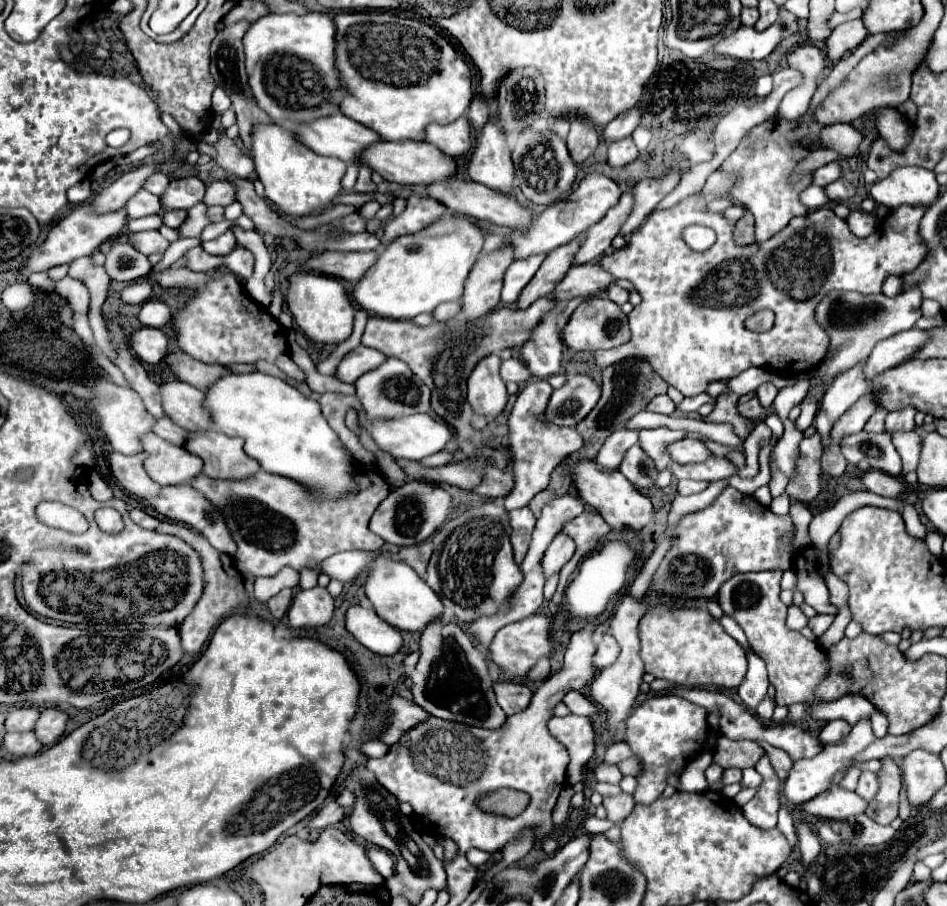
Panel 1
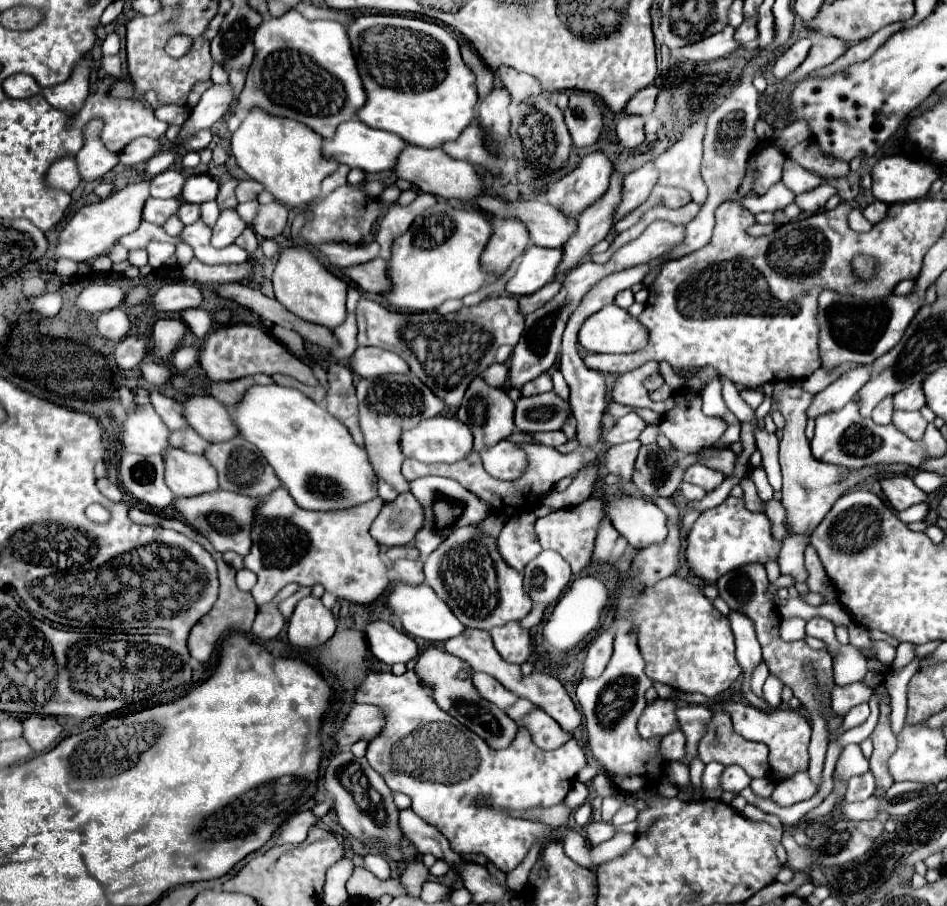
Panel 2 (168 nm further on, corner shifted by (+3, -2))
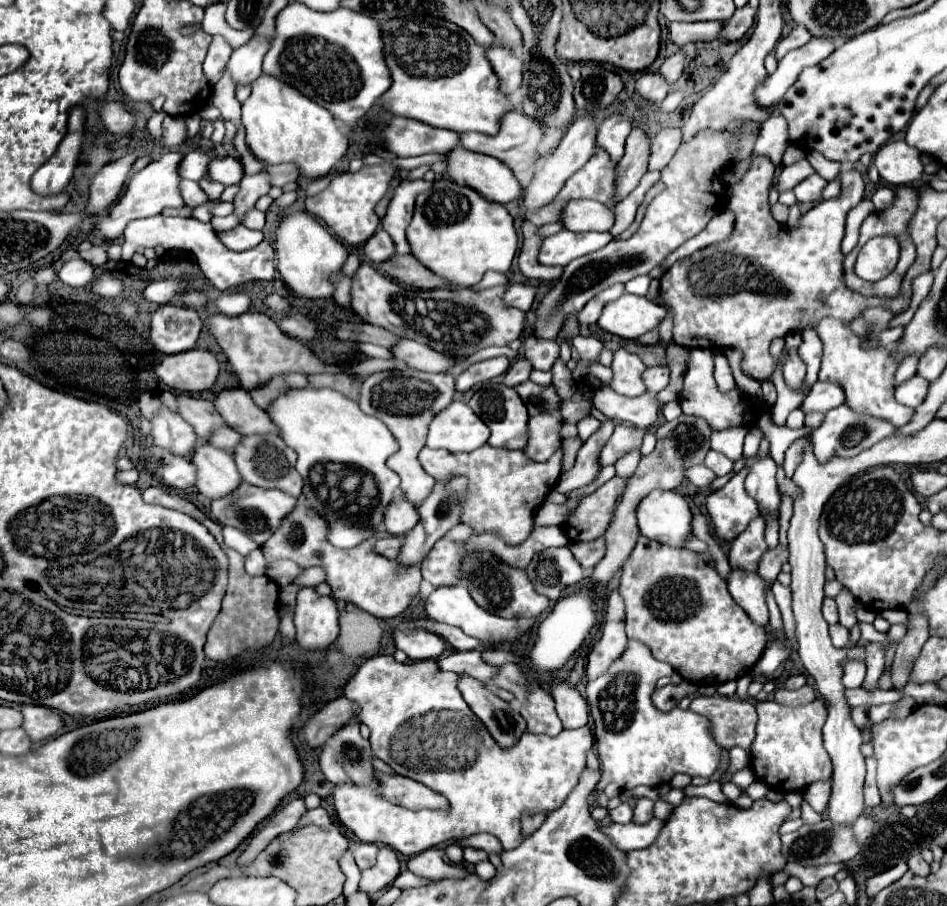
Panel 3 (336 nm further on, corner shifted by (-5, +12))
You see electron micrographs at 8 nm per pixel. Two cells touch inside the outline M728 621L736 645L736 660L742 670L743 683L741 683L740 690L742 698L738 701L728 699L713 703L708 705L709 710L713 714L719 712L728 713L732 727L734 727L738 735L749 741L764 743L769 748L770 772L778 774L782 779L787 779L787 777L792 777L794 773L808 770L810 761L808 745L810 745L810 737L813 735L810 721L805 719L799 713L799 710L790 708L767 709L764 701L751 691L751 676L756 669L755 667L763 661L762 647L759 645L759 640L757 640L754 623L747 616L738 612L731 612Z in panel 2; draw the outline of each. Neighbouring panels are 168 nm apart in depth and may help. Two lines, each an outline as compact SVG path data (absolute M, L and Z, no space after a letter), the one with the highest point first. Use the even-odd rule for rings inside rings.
M731 612L728 621L736 645L736 660L742 670L741 699L755 708L766 710L764 701L751 691L751 676L755 667L763 661L762 647L757 640L754 623L747 616L738 612Z
M740 699L738 701L726 700L719 701L708 705L712 713L726 712L728 713L732 727L745 739L754 742L764 743L769 748L769 768L770 772L778 774L780 778L787 779L792 777L794 773L799 771L808 770L810 755L808 753L808 745L810 745L810 737L813 732L810 721L805 719L799 710L790 708L777 708L762 710L753 707L748 702Z

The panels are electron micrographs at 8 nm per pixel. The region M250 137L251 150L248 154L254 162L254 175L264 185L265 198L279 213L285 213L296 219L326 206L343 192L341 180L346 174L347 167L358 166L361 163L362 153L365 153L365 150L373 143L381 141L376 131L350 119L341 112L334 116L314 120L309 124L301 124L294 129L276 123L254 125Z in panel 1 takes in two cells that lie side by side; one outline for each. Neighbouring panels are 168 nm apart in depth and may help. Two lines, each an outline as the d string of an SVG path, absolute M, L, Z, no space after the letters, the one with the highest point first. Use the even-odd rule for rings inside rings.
M341 112L294 127L293 133L298 136L302 144L317 155L339 159L348 166L358 166L361 163L362 153L365 153L365 150L370 148L373 143L381 141L376 131L350 119Z
M276 123L254 125L251 131L249 157L254 162L254 175L264 185L265 198L279 213L301 218L326 206L343 192L341 180L349 167L339 159L319 156L302 144L292 127Z

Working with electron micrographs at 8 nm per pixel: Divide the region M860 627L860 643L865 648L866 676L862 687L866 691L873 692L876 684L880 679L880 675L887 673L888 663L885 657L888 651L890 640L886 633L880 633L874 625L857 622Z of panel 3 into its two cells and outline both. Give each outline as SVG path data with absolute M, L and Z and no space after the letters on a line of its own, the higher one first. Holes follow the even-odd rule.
M857 622L860 627L860 643L881 643L883 647L885 647L885 652L888 651L890 640L887 638L886 633L880 633L874 625L865 623L865 622Z
M867 642L863 646L865 648L865 660L863 662L866 665L866 676L862 687L868 692L873 692L880 675L888 671L885 647L876 642Z

